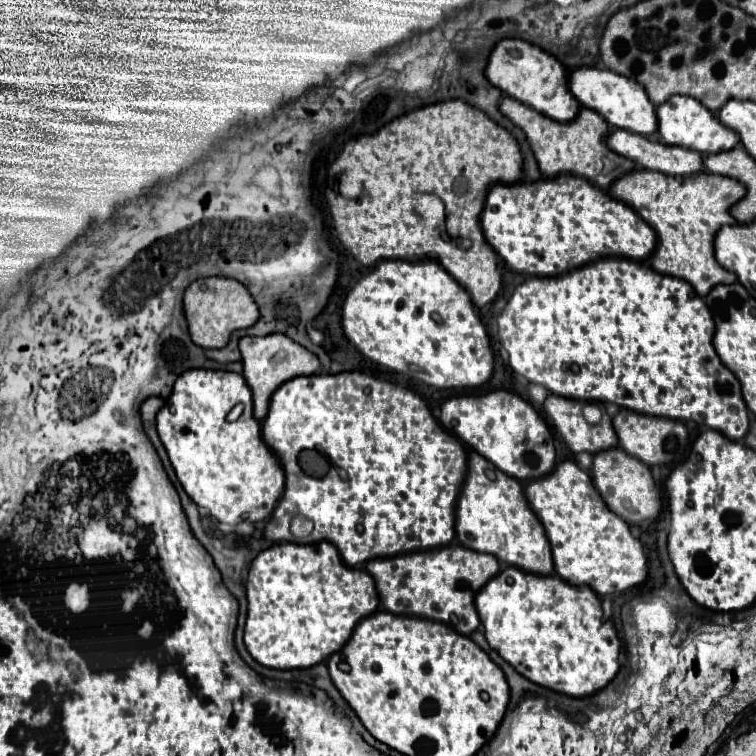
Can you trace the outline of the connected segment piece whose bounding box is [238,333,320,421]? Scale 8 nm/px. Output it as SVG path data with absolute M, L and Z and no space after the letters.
M272 333L264 337L242 337L240 343L240 353L242 353L242 365L244 365L244 379L248 387L252 389L252 401L254 401L254 417L262 421L268 413L268 401L270 395L288 379L300 377L300 375L314 375L320 367L320 361L314 353L310 353L306 347L300 343L292 341L290 337L282 333Z

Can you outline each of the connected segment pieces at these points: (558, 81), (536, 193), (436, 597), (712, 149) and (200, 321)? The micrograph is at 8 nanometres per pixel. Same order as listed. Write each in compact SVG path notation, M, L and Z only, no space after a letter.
M520 39L498 41L488 55L484 75L494 87L504 91L506 95L524 101L526 105L530 105L538 113L544 113L546 117L552 117L554 121L572 121L572 117L576 117L580 109L578 101L568 91L568 73L564 65L528 41Z
M558 175L534 183L492 185L480 225L492 249L514 271L526 275L552 277L602 257L644 261L656 247L654 229L634 209L574 175Z
M454 543L416 553L372 559L366 563L366 571L376 581L380 603L388 611L396 615L418 615L432 621L436 619L458 629L462 635L470 635L480 625L474 593L478 593L490 581L490 577L498 573L498 569L500 563L496 557Z
M674 95L666 103L656 109L658 117L658 133L668 145L686 147L698 153L720 153L724 149L732 149L738 143L738 135L724 127L700 101L684 95Z
M208 277L196 279L184 291L184 315L188 321L188 333L196 345L222 349L226 347L232 331L246 329L256 323L258 307L242 283L228 277Z

